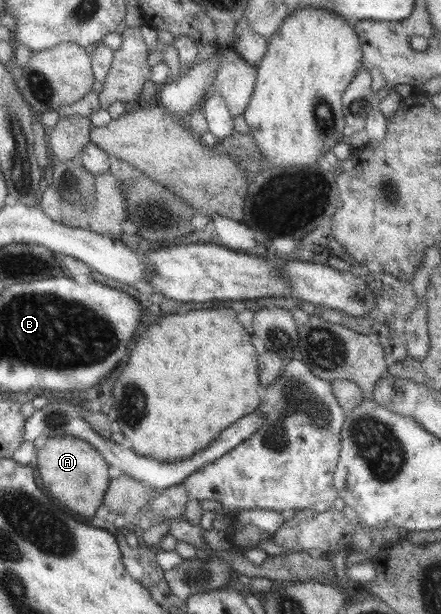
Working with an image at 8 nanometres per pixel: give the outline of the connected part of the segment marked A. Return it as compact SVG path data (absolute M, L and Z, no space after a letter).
M52 436L37 444L36 453L37 458L33 464L50 496L80 516L95 516L96 509L103 504L104 492L112 476L107 472L106 461L98 451L85 440L72 436Z

